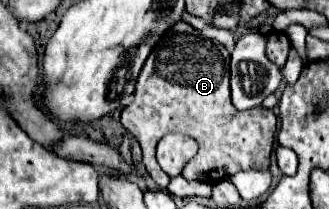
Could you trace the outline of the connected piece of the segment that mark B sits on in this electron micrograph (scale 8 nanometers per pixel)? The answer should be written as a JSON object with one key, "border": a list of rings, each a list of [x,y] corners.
{"border":[[[178,21],[172,31],[162,39],[164,47],[170,49],[154,49],[152,55],[146,59],[142,73],[136,83],[136,93],[134,101],[122,111],[122,125],[138,139],[144,155],[144,165],[156,185],[160,189],[168,187],[170,177],[160,169],[156,161],[156,143],[160,137],[166,133],[182,133],[188,137],[194,137],[196,143],[200,145],[198,155],[190,159],[190,163],[185,166],[183,176],[188,181],[206,181],[206,183],[218,183],[228,177],[232,177],[238,171],[248,171],[248,169],[268,169],[270,165],[270,153],[272,153],[272,143],[274,143],[274,133],[276,133],[276,117],[270,109],[262,106],[246,111],[236,111],[230,103],[230,53],[228,49],[214,39],[206,41],[194,27],[190,27],[184,21]]]}

